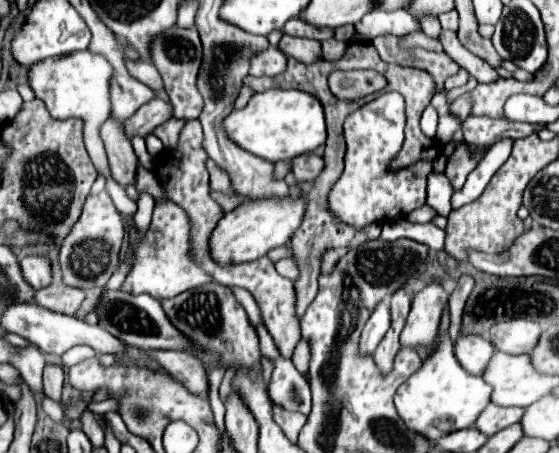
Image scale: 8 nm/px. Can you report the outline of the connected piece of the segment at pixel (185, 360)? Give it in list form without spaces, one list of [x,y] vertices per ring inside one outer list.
[[[160,350],[152,356],[166,372],[170,372],[180,384],[184,384],[192,394],[206,396],[208,392],[208,380],[206,372],[200,360],[196,356],[186,352],[174,352],[174,350]]]

